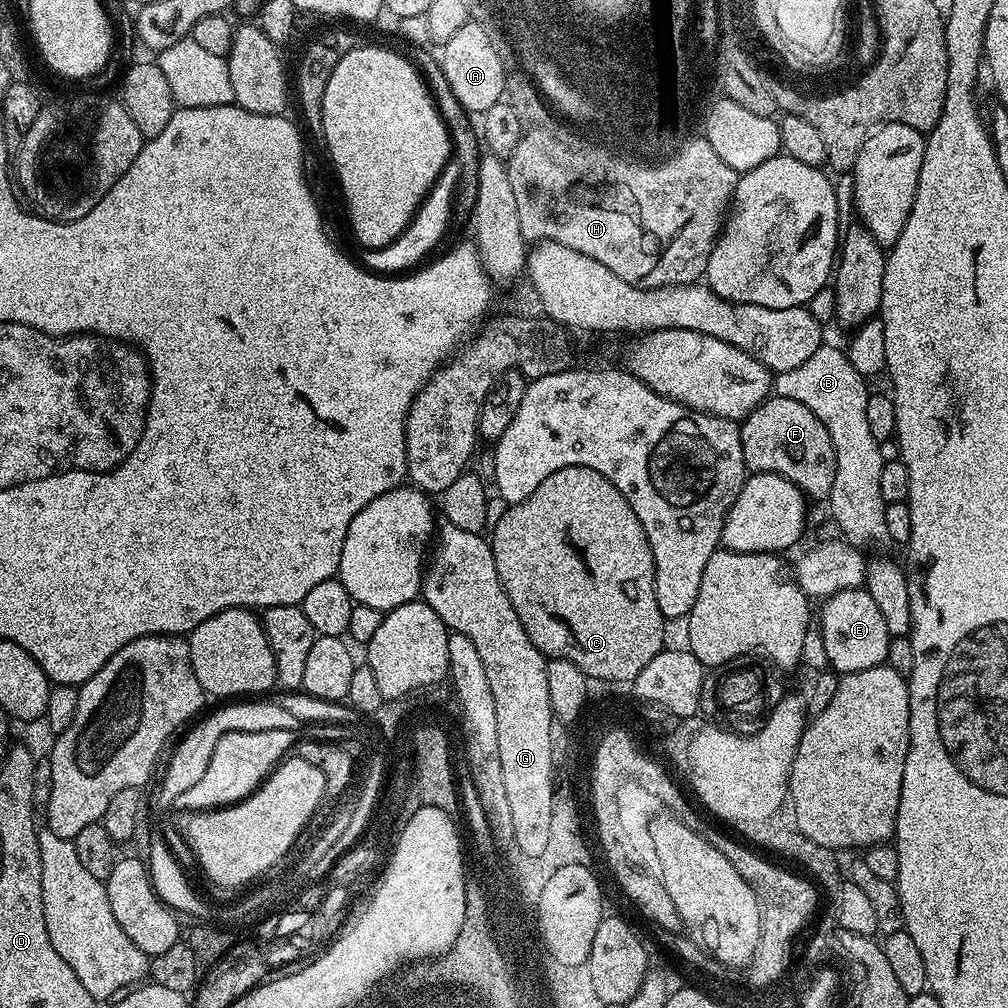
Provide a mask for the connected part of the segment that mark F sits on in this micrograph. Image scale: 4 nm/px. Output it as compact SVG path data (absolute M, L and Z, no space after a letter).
M775 394L761 402L740 424L740 441L744 466L749 473L769 472L778 474L794 486L798 486L805 497L827 501L834 485L834 442L826 426L801 402Z

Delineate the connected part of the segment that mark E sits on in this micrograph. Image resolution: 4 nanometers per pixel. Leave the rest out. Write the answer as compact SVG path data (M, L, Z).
M863 587L844 589L823 601L818 627L822 642L826 642L826 658L837 673L847 674L858 670L870 670L888 659L886 618L882 618L874 598Z

